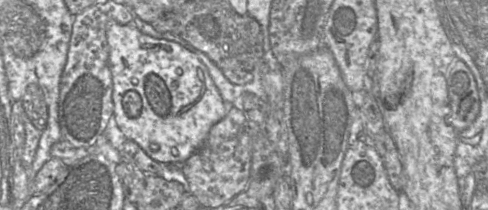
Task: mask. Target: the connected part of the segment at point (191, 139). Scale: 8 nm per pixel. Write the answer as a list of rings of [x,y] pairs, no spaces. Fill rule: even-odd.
[[[110,20],[106,27],[107,42],[109,46],[109,65],[113,81],[112,99],[114,104],[113,118],[124,136],[136,142],[153,160],[167,165],[182,165],[205,141],[213,125],[223,119],[228,112],[228,104],[223,101],[217,87],[215,86],[207,67],[193,53],[180,44],[166,40],[158,39],[141,32],[134,24],[119,24]]]

